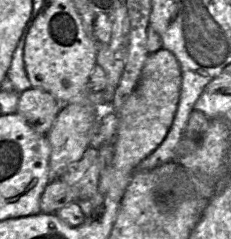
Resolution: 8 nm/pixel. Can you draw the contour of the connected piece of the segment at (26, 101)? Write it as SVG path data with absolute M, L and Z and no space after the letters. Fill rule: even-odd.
M31 87L20 93L17 113L24 117L36 132L47 134L62 105L49 92Z

